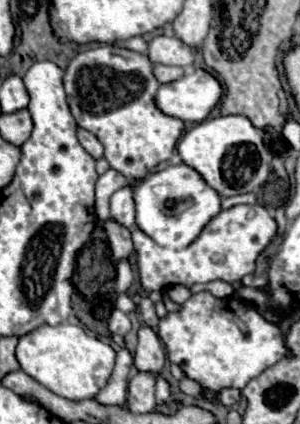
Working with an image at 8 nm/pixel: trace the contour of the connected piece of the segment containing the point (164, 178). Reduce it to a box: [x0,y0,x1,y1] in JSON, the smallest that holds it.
[133,165,221,249]

